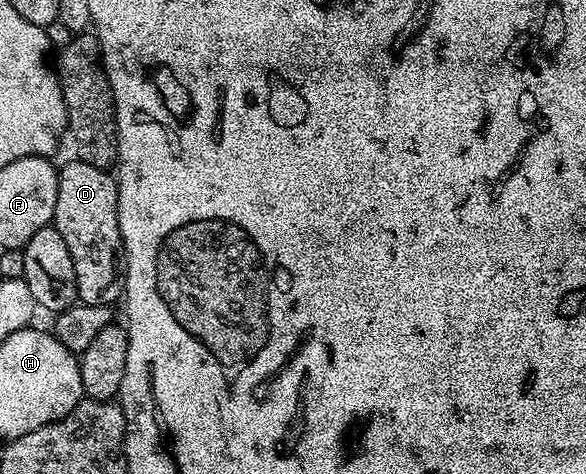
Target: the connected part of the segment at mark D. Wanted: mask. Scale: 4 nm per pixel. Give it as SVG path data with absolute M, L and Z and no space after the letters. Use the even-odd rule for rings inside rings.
M72 158L69 164L60 164L56 173L58 178L58 202L54 202L52 224L62 234L66 247L74 264L76 279L76 294L81 304L115 305L124 295L124 273L126 261L124 258L124 239L118 226L118 190L116 176L111 171L90 166L86 161Z

